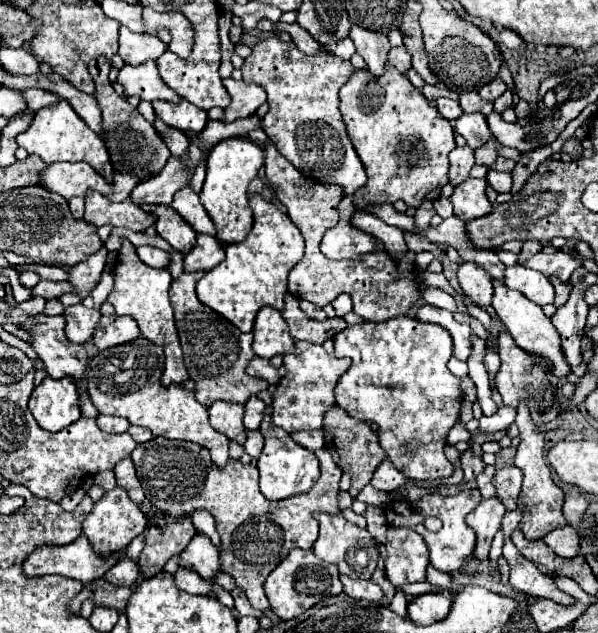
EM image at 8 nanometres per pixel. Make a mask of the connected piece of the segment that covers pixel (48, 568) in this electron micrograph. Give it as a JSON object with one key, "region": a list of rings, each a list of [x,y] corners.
{"region":[[[82,533],[76,541],[68,543],[68,545],[44,545],[44,547],[38,547],[34,549],[26,559],[24,559],[24,575],[26,577],[40,577],[40,575],[62,575],[62,577],[72,577],[72,579],[78,579],[82,583],[90,583],[98,577],[102,577],[110,567],[116,565],[120,557],[114,557],[114,555],[108,555],[108,557],[98,557],[92,549],[92,545],[88,543],[86,535]]]}

